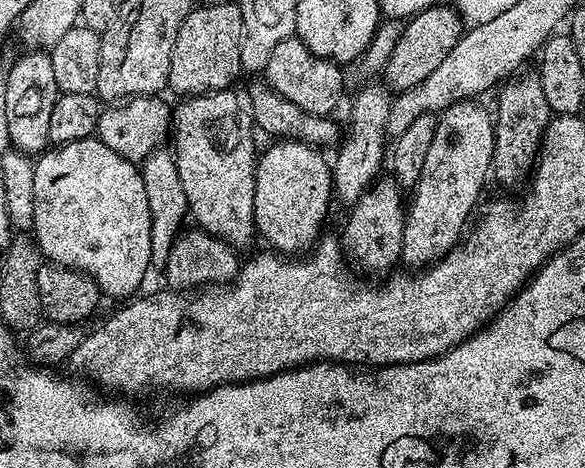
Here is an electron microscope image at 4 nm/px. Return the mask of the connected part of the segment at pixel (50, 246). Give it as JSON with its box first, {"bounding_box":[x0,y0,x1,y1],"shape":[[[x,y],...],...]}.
{"bounding_box":[31,136,151,299],"shape":[[[95,136],[46,149],[35,162],[35,216],[31,234],[52,265],[88,274],[106,299],[132,299],[142,289],[145,273],[151,270],[151,212],[140,169],[119,156],[119,152],[111,152]]]}

